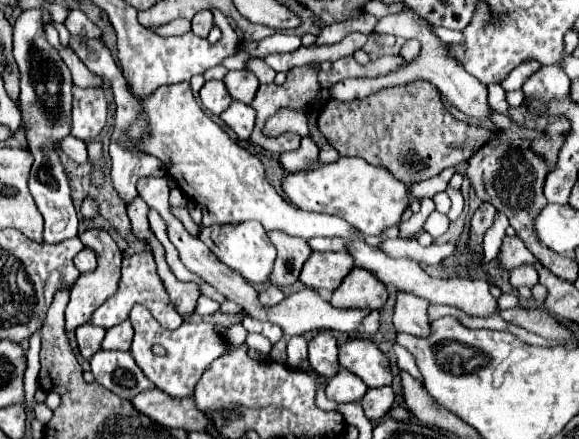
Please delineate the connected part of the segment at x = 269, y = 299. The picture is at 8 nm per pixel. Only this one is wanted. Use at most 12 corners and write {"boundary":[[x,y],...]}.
{"boundary":[[275,285],[259,293],[263,305],[277,305],[285,299]]}

